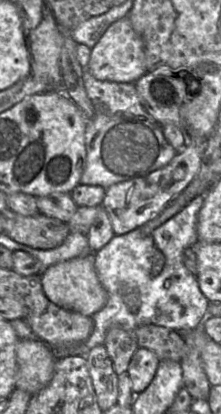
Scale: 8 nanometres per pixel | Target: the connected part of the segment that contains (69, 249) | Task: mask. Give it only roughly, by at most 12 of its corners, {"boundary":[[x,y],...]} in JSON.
{"boundary":[[70,232],[51,249],[23,247],[44,271],[90,253],[88,237]]}

